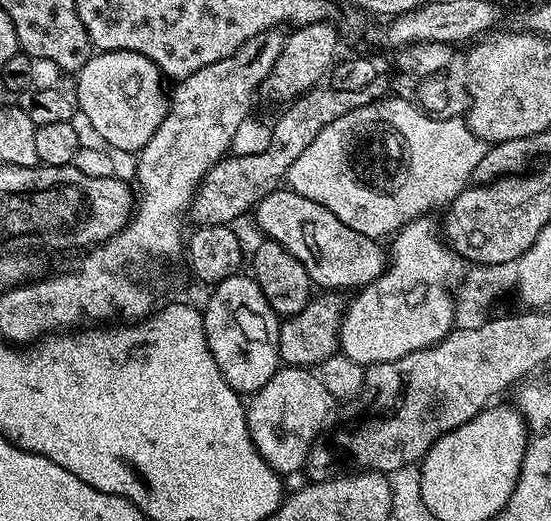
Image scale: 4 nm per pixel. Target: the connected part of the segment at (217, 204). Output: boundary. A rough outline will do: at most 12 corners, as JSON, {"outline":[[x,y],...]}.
{"outline":[[306,90],[259,155],[231,154],[199,181],[200,226],[235,224],[280,189],[323,128],[388,97],[357,92]]}

